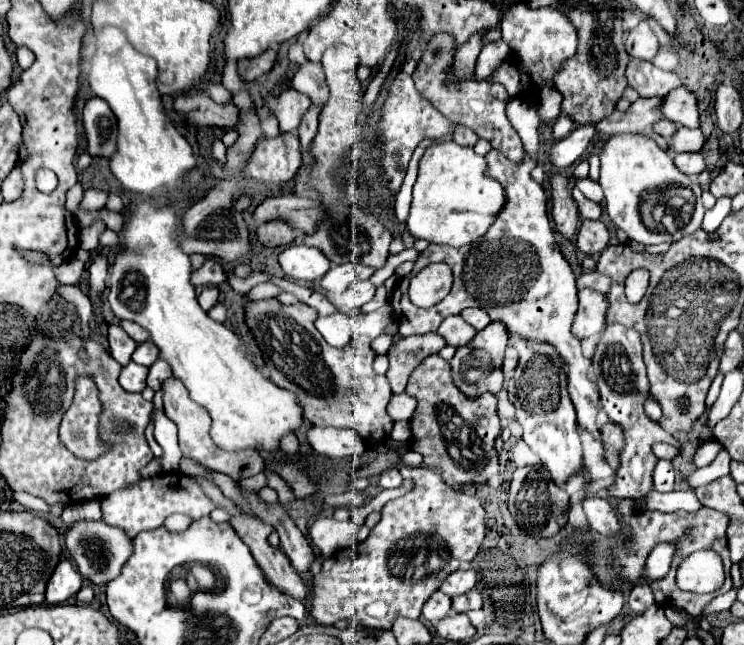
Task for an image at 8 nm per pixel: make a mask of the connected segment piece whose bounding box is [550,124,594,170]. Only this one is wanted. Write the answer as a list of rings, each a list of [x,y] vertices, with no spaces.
[[[586,124],[586,126],[578,126],[576,130],[572,130],[566,138],[560,140],[560,144],[556,142],[552,146],[552,152],[550,152],[550,162],[554,168],[562,170],[566,166],[570,166],[576,158],[580,158],[580,154],[586,150],[588,142],[592,140],[594,136],[594,128],[592,124]]]

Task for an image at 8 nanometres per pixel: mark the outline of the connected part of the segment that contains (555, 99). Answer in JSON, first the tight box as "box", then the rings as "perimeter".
{"box":[536,88,562,124],"perimeter":[[[544,88],[544,90],[540,92],[540,96],[538,96],[536,102],[538,102],[537,112],[540,114],[542,122],[546,124],[548,120],[552,120],[552,118],[556,118],[556,116],[560,114],[562,95],[554,92],[554,90],[550,92],[548,88]]]}

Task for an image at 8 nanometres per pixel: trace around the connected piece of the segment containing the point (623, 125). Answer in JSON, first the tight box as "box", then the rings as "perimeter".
{"box":[596,98,662,136],"perimeter":[[[638,98],[630,104],[626,112],[614,110],[604,120],[596,122],[596,132],[614,136],[620,132],[644,132],[648,126],[658,122],[662,118],[660,112],[660,100],[658,98]]]}

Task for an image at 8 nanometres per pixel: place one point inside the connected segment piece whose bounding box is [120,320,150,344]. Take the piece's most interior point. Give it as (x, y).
(137, 333)

